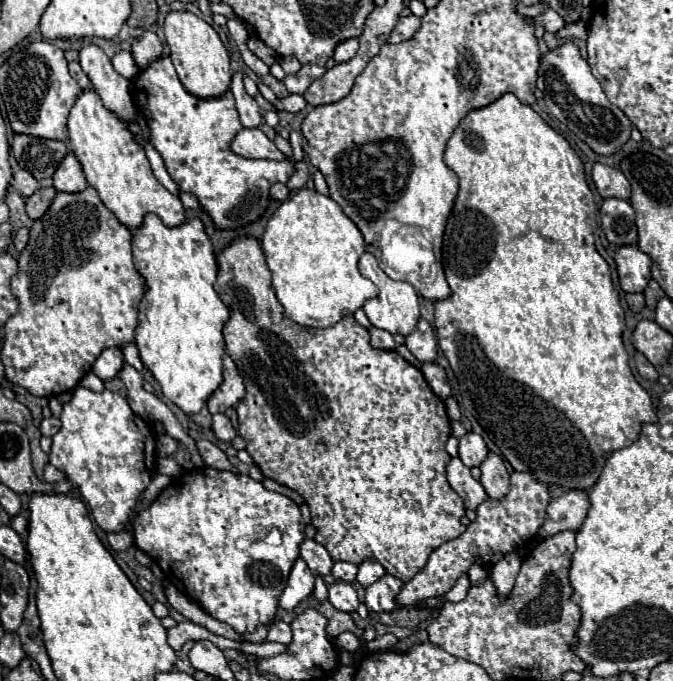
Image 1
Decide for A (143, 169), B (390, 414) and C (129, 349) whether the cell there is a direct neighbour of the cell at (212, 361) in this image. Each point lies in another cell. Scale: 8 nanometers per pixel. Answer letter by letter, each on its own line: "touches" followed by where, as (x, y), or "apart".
A: touches (160, 220)
B: touches (222, 302)
C: touches (139, 354)

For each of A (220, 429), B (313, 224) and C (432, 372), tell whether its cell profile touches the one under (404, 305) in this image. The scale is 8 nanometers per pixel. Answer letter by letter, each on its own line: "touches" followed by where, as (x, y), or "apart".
A: apart
B: touches (366, 278)
C: apart

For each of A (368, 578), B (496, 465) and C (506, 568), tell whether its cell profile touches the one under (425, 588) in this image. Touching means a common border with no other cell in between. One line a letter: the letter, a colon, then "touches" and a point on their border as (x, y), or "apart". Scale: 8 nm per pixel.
A: apart
B: touches (505, 494)
C: touches (501, 557)

